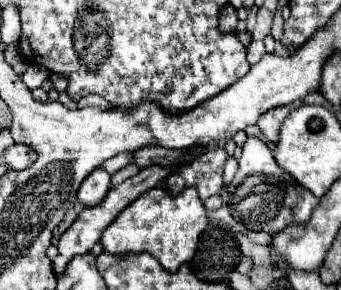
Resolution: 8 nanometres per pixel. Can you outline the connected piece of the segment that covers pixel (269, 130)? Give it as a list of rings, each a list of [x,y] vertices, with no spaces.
[[[293,103],[293,105],[285,105],[285,107],[277,107],[277,109],[271,109],[269,113],[263,113],[261,115],[261,119],[259,119],[259,129],[261,129],[261,133],[269,139],[269,141],[273,141],[273,143],[277,143],[277,137],[279,137],[279,131],[281,131],[281,125],[283,125],[283,121],[285,121],[285,117],[295,109],[297,105]]]

